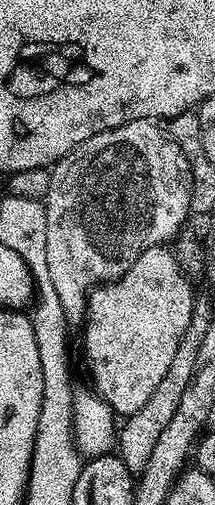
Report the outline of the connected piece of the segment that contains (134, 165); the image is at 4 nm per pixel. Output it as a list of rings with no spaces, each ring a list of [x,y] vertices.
[[[140,118],[131,120],[119,128],[99,132],[95,136],[91,136],[91,140],[79,144],[67,157],[60,158],[56,166],[52,167],[49,187],[43,199],[47,212],[47,269],[51,271],[51,280],[54,281],[55,292],[59,295],[59,304],[63,304],[65,321],[70,324],[80,323],[84,319],[85,309],[89,307],[89,293],[99,286],[104,286],[106,282],[113,282],[119,276],[123,276],[123,272],[127,272],[127,268],[131,268],[131,264],[135,264],[135,260],[139,260],[139,256],[143,256],[143,252],[147,252],[147,248],[172,243],[182,227],[186,225],[185,217],[190,217],[189,205],[191,204],[191,184],[193,183],[191,164],[187,160],[187,156],[183,156],[183,148],[179,148],[179,144],[175,144],[171,135],[162,127],[160,130],[157,126],[160,125],[156,121]]]

